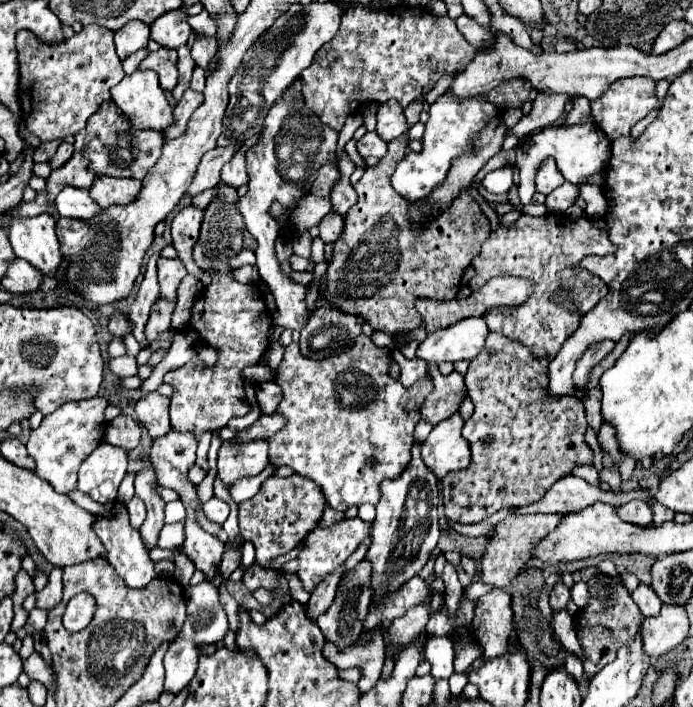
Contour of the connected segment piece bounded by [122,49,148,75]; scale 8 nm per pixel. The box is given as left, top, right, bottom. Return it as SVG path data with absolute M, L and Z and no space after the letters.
M142 49L142 51L136 51L134 55L130 55L128 59L124 59L122 61L122 67L124 67L124 73L126 75L130 75L130 73L134 73L136 69L138 69L138 65L140 65L140 61L144 59L148 55L148 51L146 49Z

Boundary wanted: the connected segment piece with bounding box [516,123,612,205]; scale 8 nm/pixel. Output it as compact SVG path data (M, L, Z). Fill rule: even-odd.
M582 123L582 125L550 125L544 127L540 133L534 133L526 139L522 139L516 145L516 167L520 171L520 201L522 205L528 205L534 195L534 177L542 165L544 159L552 157L556 161L558 171L564 175L568 183L582 185L590 175L600 173L606 169L610 157L612 157L612 141L596 127L596 123Z

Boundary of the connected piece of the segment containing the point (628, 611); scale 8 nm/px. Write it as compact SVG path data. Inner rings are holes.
M600 573L588 583L588 587L590 605L580 611L580 617L584 619L584 635L578 635L578 639L584 647L584 655L588 655L588 659L584 659L584 671L588 677L594 677L596 671L600 671L612 659L616 659L616 651L624 643L628 643L628 639L632 639L644 617L640 615L640 609L632 601L630 593L622 587L618 577Z

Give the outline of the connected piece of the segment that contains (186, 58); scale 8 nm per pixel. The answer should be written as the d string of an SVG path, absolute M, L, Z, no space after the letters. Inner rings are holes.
M178 49L178 73L180 73L180 79L178 79L178 87L172 91L172 97L178 101L180 95L190 87L190 75L194 71L194 63L192 63L192 57L190 57L190 49Z

